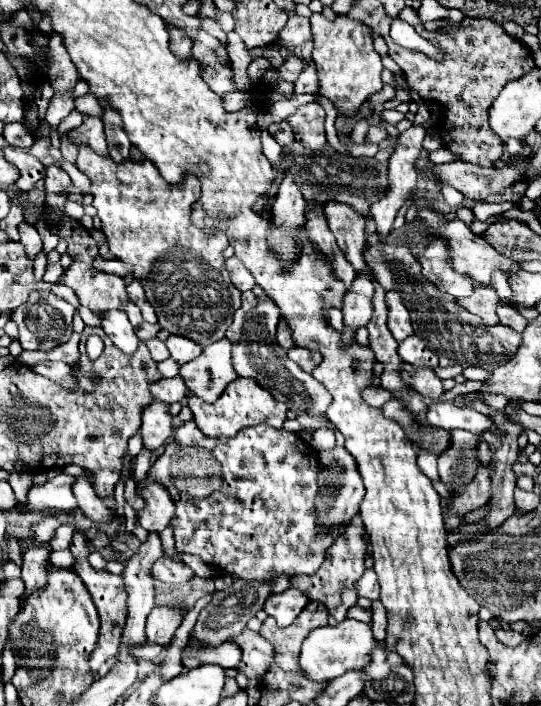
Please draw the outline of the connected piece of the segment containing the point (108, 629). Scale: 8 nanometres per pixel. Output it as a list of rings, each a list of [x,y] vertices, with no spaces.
[[[81,530],[75,532],[73,536],[73,542],[69,546],[69,550],[73,552],[73,556],[77,558],[77,574],[81,576],[81,580],[85,582],[95,606],[97,606],[97,612],[99,612],[99,620],[101,620],[101,632],[99,632],[99,642],[97,642],[97,648],[91,652],[91,658],[89,658],[89,670],[91,674],[97,674],[101,664],[107,662],[111,656],[117,656],[119,652],[119,644],[121,644],[121,632],[125,628],[125,620],[127,620],[127,594],[125,594],[125,588],[123,588],[123,580],[121,576],[113,576],[113,574],[107,574],[107,572],[99,572],[95,568],[89,566],[87,562],[87,544],[85,544],[85,536]]]

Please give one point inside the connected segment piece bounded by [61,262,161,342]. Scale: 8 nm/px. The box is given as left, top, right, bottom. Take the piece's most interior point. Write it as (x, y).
(99, 292)

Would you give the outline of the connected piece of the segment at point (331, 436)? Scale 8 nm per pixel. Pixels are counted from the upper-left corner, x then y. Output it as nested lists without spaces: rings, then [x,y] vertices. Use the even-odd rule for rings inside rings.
[[[328,429],[316,430],[312,435],[310,444],[317,451],[334,448],[336,445],[335,434]]]

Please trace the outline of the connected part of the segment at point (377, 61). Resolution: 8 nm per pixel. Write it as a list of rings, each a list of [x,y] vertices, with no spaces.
[[[323,14],[311,16],[311,30],[313,30],[313,62],[317,66],[319,76],[319,94],[329,98],[331,104],[343,112],[343,116],[355,116],[363,102],[375,92],[381,90],[381,56],[373,50],[373,40],[369,28],[353,20],[349,16],[337,16],[335,20],[327,20]]]

